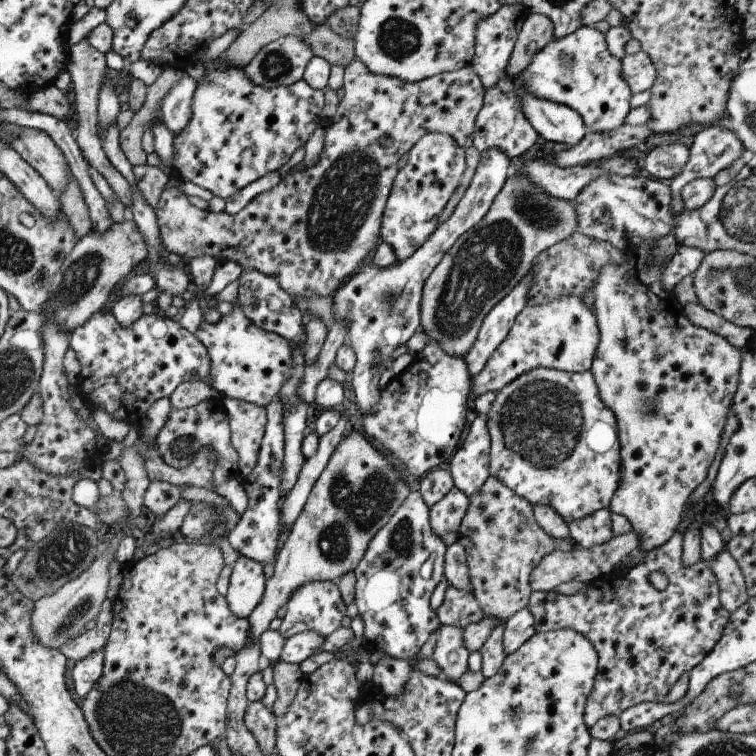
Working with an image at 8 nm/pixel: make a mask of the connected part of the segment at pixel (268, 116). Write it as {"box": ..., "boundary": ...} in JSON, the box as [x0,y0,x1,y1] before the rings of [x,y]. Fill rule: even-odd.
{"box":[171,56,325,200],"boundary":[[[221,56],[215,58],[215,60],[210,60],[205,66],[205,72],[203,72],[201,80],[196,81],[195,90],[191,98],[191,116],[189,116],[189,122],[187,122],[187,124],[185,124],[173,138],[173,152],[175,152],[175,154],[173,154],[173,164],[171,164],[171,169],[173,175],[176,176],[176,179],[183,182],[193,182],[193,184],[197,184],[197,186],[209,190],[211,194],[219,196],[220,198],[223,198],[223,200],[227,200],[229,196],[233,196],[235,192],[239,192],[239,190],[245,188],[247,184],[251,184],[254,180],[261,178],[264,174],[273,172],[280,166],[283,166],[283,164],[291,158],[291,154],[307,142],[309,135],[315,128],[317,128],[317,124],[325,121],[322,121],[319,116],[319,114],[321,114],[321,108],[323,108],[324,91],[313,90],[313,88],[307,86],[302,79],[290,85],[279,85],[273,88],[255,86],[255,84],[249,80],[249,76],[245,76],[244,68],[229,68],[227,66],[223,67],[223,65],[225,65],[225,62],[223,62]]]}

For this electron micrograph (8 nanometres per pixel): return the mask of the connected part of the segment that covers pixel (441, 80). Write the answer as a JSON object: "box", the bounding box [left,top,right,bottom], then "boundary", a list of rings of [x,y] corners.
{"box":[156,57,485,298],"boundary":[[[357,57],[349,61],[349,64],[345,65],[343,71],[343,96],[339,100],[337,108],[335,108],[335,114],[325,122],[325,134],[323,138],[323,148],[321,148],[321,154],[319,154],[319,160],[317,164],[313,166],[307,166],[303,170],[297,170],[297,172],[286,172],[280,177],[280,181],[274,186],[269,188],[265,192],[261,192],[250,200],[237,214],[225,214],[223,211],[219,213],[210,212],[208,209],[200,210],[195,206],[192,206],[187,201],[186,196],[176,188],[170,188],[169,190],[163,189],[161,196],[159,196],[159,202],[157,203],[156,221],[158,222],[158,231],[162,246],[167,252],[173,252],[184,260],[190,260],[192,258],[199,258],[199,256],[212,256],[217,262],[232,260],[237,262],[243,270],[256,270],[265,276],[272,276],[276,278],[278,285],[291,296],[299,296],[299,298],[313,298],[313,296],[332,296],[333,292],[337,290],[350,276],[353,276],[353,272],[360,267],[360,265],[366,262],[374,248],[378,245],[380,240],[380,222],[381,215],[383,214],[384,204],[387,200],[389,190],[393,184],[393,179],[399,170],[397,170],[397,160],[401,155],[405,154],[410,148],[413,148],[413,144],[429,133],[441,133],[445,136],[451,136],[457,146],[461,148],[468,148],[472,145],[472,136],[474,129],[474,122],[482,105],[482,98],[485,89],[481,86],[481,81],[477,78],[477,74],[473,72],[470,65],[463,68],[451,71],[438,73],[435,76],[420,80],[419,82],[406,83],[401,82],[398,78],[390,76],[383,76],[377,74],[371,74],[364,64],[361,64]]]}

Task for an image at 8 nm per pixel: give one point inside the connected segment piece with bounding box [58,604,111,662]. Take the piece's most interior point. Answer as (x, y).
(88, 641)

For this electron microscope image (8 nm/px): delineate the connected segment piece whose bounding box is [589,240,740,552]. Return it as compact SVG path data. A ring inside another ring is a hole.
M645 240L643 244L639 244L637 248L633 248L624 252L625 262L621 264L607 264L605 268L601 268L601 272L597 274L597 280L593 284L593 290L590 290L589 304L591 311L594 313L598 328L598 343L593 355L593 362L590 366L591 374L593 375L598 395L611 412L615 416L617 424L617 438L619 442L619 484L617 490L611 496L608 510L615 512L615 514L622 514L627 518L631 530L636 531L639 535L639 547L637 550L641 552L649 552L653 548L659 548L665 544L679 525L680 520L683 518L685 500L689 494L693 492L700 482L705 480L707 476L707 468L719 448L719 440L721 440L721 433L723 432L723 424L727 418L727 410L732 405L732 398L736 391L738 384L738 370L740 367L740 350L733 348L725 338L709 332L709 330L696 327L683 316L683 311L680 303L677 300L674 290L665 292L661 286L661 272L665 268L664 264L659 266L649 266L647 258L649 252L653 250L655 240Z

